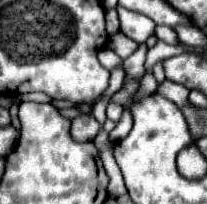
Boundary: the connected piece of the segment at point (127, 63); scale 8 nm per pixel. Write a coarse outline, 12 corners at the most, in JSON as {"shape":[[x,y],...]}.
{"shape":[[140,44],[124,60],[129,79],[140,79],[145,73],[148,47]]}

